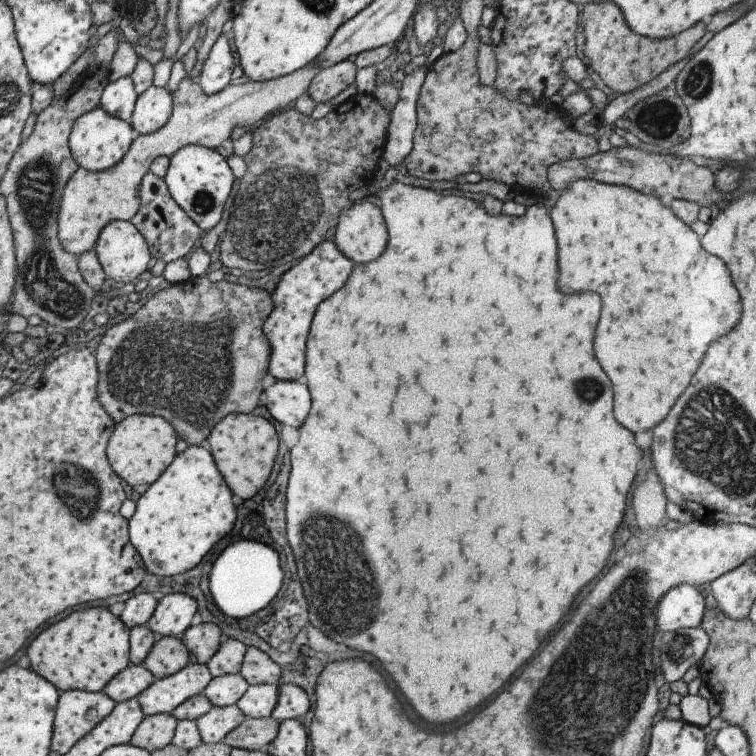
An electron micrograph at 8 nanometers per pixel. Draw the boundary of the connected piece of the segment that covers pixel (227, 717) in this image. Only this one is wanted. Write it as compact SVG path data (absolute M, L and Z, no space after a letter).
M235 706L211 707L205 714L196 718L195 724L200 739L206 745L221 743L222 738L243 722L244 714Z

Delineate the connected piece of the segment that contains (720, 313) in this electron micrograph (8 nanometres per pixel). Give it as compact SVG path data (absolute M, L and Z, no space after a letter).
M577 179L561 190L548 215L553 228L555 228L555 238L557 238L557 270L559 270L557 288L563 294L591 290L591 292L597 292L599 298L603 300L603 320L599 316L599 322L597 322L597 328L595 328L593 350L595 350L595 358L599 360L603 372L607 374L607 378L613 384L613 416L629 432L653 428L657 422L661 422L665 418L665 414L669 412L669 408L677 400L677 396L685 390L689 378L693 376L693 372L699 366L699 360L701 360L707 344L711 340L723 336L737 322L737 318L741 314L737 290L731 286L731 280L729 280L729 274L727 274L723 262L719 258L703 252L699 238L679 218L675 218L675 214L667 206L666 201L658 199L656 196L646 195L623 185L609 186L609 184L600 183L593 179Z

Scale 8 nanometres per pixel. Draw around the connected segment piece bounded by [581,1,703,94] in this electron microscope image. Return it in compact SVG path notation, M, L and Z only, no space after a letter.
M613 2L587 3L581 12L581 22L585 38L584 56L589 59L589 66L615 94L629 92L654 79L667 67L685 58L693 44L703 36L703 22L697 22L677 36L659 40L647 39L634 33L623 22L623 16Z

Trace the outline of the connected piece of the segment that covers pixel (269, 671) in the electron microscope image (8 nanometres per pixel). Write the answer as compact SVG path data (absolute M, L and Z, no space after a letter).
M246 647L239 674L249 685L267 683L278 685L280 668L269 657L259 649Z

